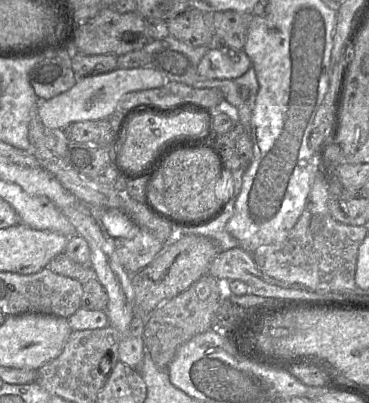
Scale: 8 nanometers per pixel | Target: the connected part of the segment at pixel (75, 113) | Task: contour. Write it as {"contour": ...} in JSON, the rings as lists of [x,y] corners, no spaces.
{"contour":[[[149,67],[115,70],[98,75],[79,77],[75,85],[49,100],[40,100],[36,112],[46,129],[63,129],[79,122],[108,119],[119,111],[119,101],[127,93],[165,85],[168,80],[158,70]]]}

